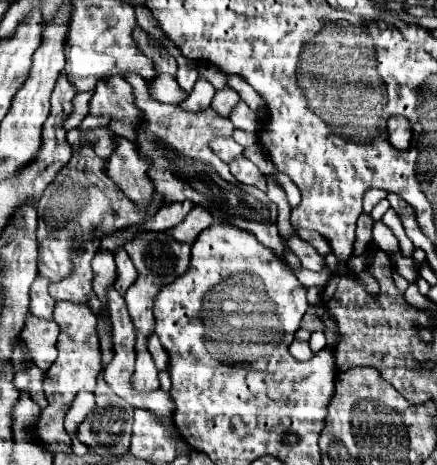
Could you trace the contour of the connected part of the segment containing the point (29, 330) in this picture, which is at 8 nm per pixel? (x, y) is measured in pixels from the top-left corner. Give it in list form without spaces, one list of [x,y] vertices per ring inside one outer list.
[[[27,315],[25,317],[25,327],[21,331],[23,341],[27,343],[31,351],[33,363],[45,373],[53,361],[57,359],[56,342],[59,335],[58,325],[49,320],[39,319],[35,316]]]

